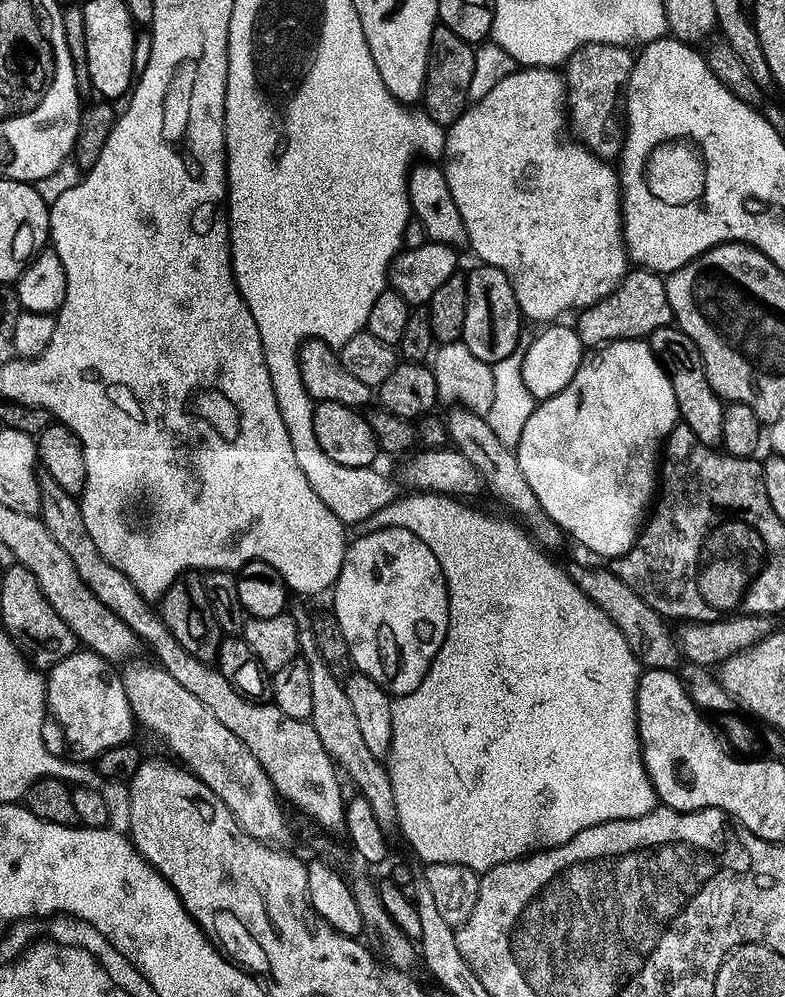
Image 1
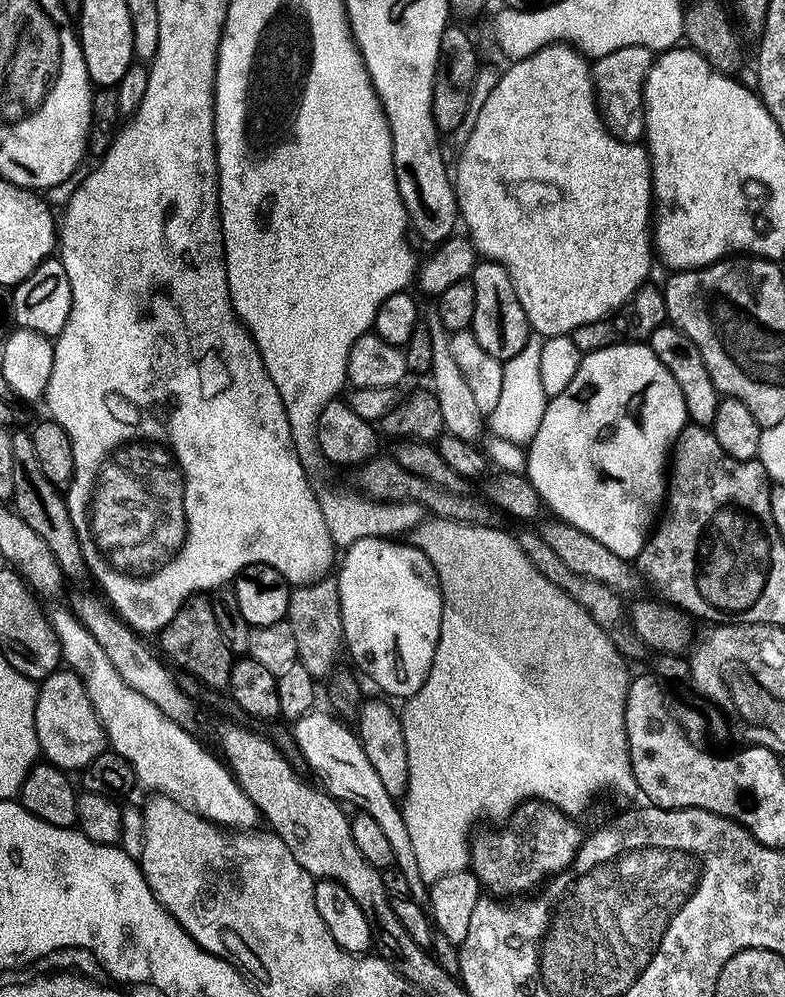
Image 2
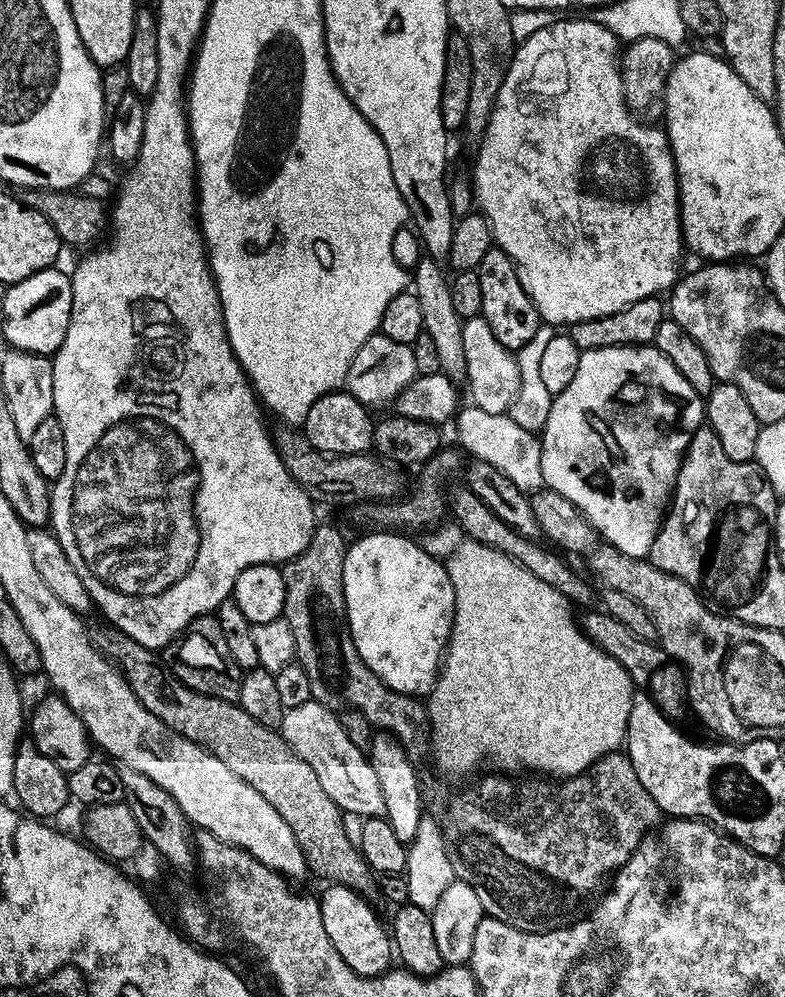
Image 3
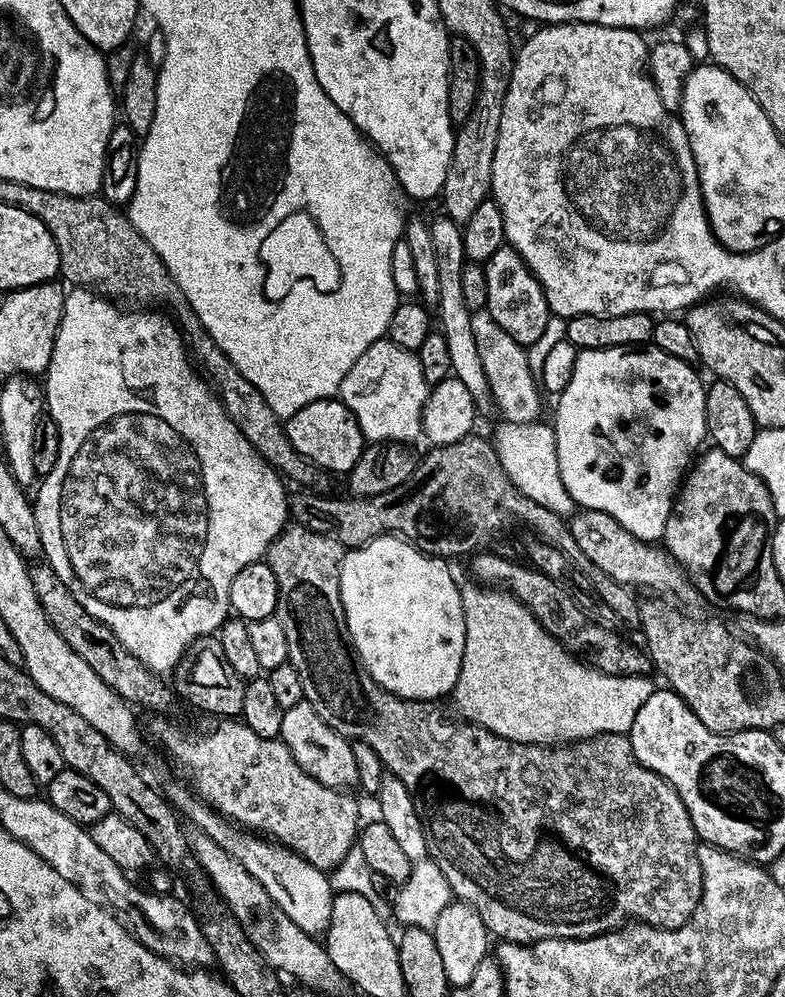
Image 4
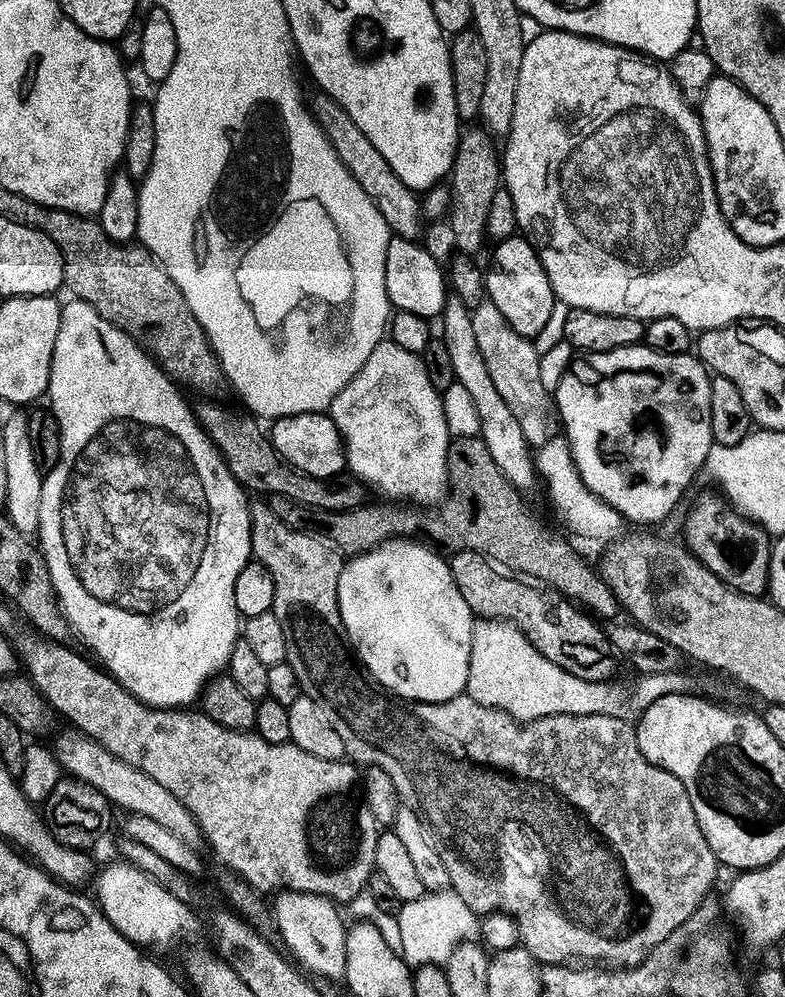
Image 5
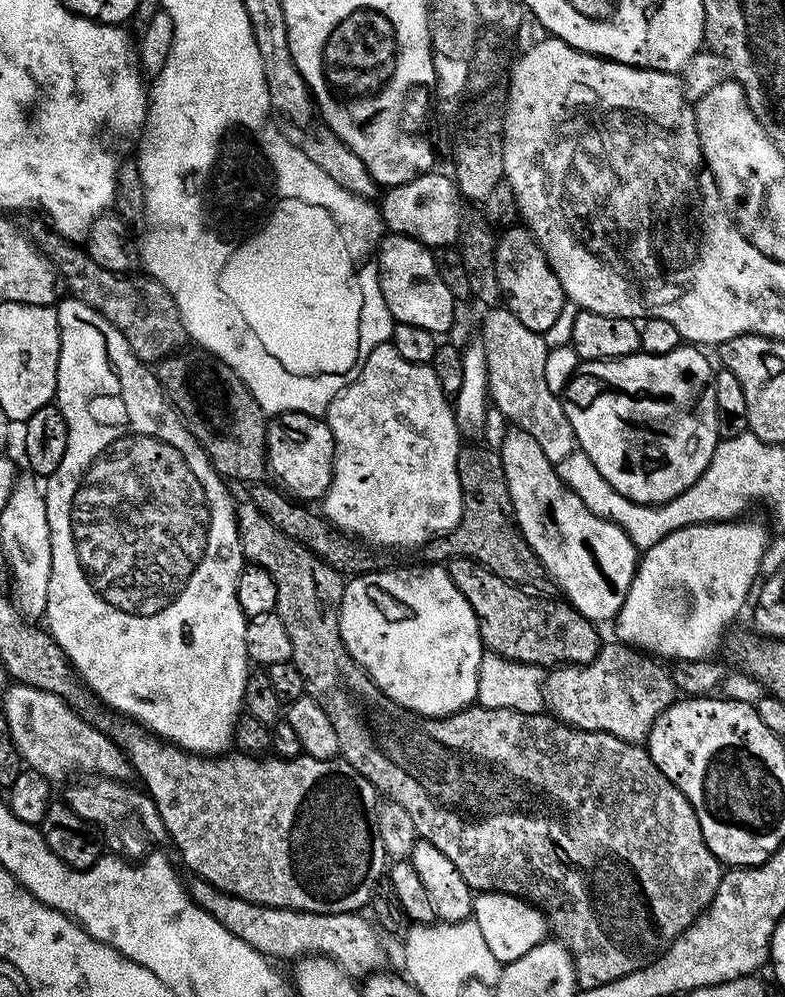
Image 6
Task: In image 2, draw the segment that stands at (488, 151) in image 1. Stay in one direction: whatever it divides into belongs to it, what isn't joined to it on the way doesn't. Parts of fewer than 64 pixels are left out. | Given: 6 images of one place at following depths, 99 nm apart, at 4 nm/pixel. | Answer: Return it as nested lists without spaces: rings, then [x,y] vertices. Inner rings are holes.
[[[550,44],[547,48],[540,48],[530,54],[530,58],[509,63],[507,67],[505,72],[499,73],[494,90],[490,90],[490,98],[486,98],[482,110],[478,110],[478,122],[474,122],[474,130],[470,130],[463,137],[464,149],[460,152],[460,161],[456,168],[454,164],[458,216],[463,227],[464,224],[468,227],[467,235],[477,253],[485,260],[493,260],[506,266],[518,294],[518,302],[522,302],[522,310],[526,310],[529,329],[545,338],[567,336],[578,326],[593,324],[596,320],[619,313],[635,296],[636,291],[645,287],[647,280],[644,279],[652,268],[652,260],[654,264],[652,162],[643,143],[631,144],[620,140],[604,125],[589,61],[575,47],[568,44]]]

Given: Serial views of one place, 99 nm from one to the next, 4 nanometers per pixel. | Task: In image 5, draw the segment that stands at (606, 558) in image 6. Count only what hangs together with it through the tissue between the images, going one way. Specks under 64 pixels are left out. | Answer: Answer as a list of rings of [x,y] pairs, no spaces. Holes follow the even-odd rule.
[[[449,295],[444,310],[438,317],[438,323],[444,333],[442,339],[454,365],[456,383],[462,385],[466,394],[474,398],[474,410],[478,410],[480,419],[480,439],[486,442],[486,450],[490,450],[490,458],[494,458],[498,470],[515,488],[527,490],[538,484],[538,473],[533,449],[526,442],[526,434],[522,434],[522,426],[518,426],[518,418],[506,406],[502,394],[494,387],[490,378],[490,370],[486,370],[486,362],[482,362],[482,353],[478,351],[478,342],[474,338],[474,322],[472,313],[462,302],[462,298]]]

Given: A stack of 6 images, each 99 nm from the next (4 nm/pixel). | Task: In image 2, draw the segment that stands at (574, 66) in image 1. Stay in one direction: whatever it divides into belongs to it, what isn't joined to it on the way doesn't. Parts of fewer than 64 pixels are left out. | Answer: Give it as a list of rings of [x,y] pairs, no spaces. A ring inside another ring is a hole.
[[[622,46],[610,54],[599,57],[591,65],[592,83],[598,97],[598,107],[609,132],[620,140],[631,144],[641,143],[644,134],[644,83],[654,63],[651,48]]]

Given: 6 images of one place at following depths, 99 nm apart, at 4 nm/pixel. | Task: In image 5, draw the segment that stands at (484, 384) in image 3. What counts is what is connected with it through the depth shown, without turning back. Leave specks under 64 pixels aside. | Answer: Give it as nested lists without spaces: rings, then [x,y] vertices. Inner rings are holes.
[[[485,299],[484,304],[471,309],[471,313],[478,351],[482,353],[482,362],[486,362],[486,370],[490,370],[494,387],[498,394],[502,394],[506,406],[510,406],[514,418],[518,418],[518,426],[522,426],[522,434],[526,434],[529,446],[536,450],[546,446],[554,437],[561,435],[562,425],[553,393],[542,386],[542,377],[538,374],[540,354],[536,352],[533,341],[518,334],[518,330],[506,322],[492,300]]]

